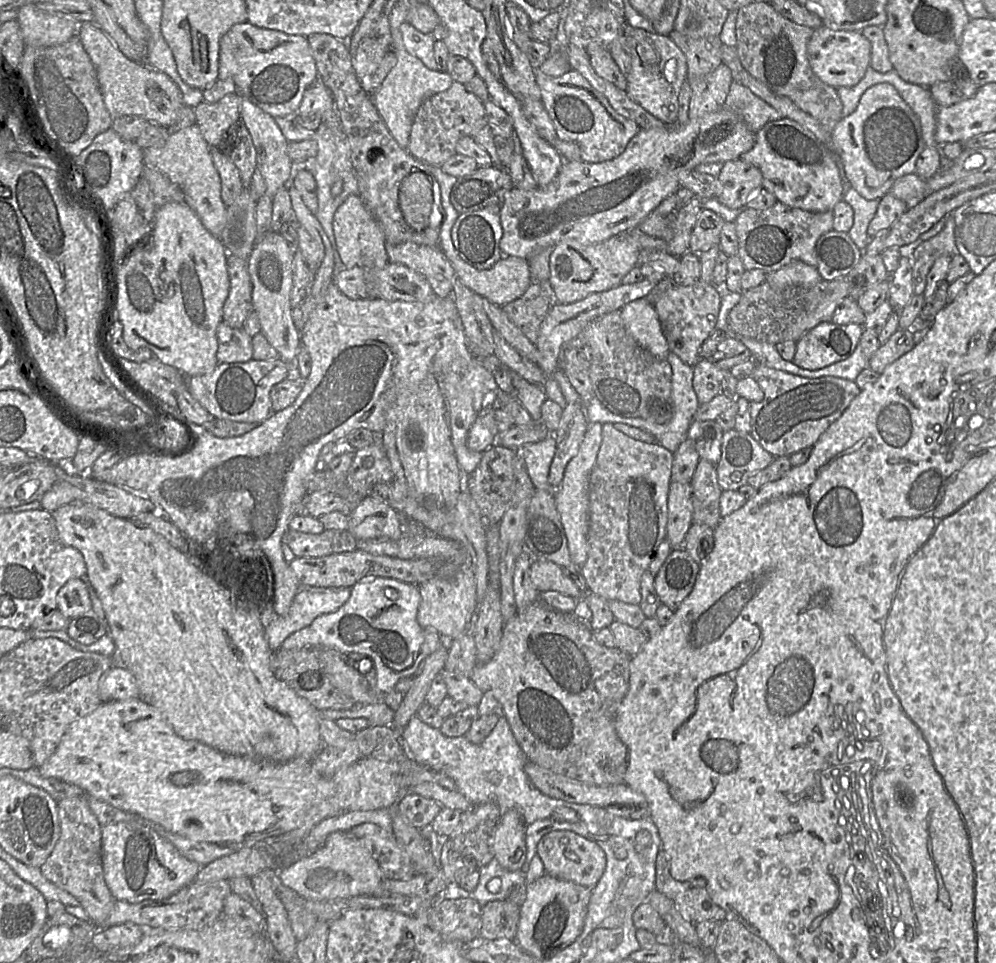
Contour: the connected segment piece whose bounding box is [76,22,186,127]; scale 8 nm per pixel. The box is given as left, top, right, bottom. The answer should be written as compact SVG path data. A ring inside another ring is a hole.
M81 22L79 24L76 36L96 68L104 103L113 119L124 115L135 115L163 127L174 125L180 118L180 111L186 106L182 92L175 81L169 75L157 71L150 65L128 59L96 23Z

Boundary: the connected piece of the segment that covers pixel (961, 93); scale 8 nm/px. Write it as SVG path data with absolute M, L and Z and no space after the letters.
M956 58L951 63L951 79L929 87L931 95L939 107L950 106L972 97L979 86L967 77L965 67Z

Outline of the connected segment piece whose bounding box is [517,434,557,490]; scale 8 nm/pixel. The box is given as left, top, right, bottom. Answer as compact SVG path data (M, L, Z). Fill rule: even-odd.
M553 434L540 442L525 444L517 448L530 481L536 489L549 490L548 475L556 448Z

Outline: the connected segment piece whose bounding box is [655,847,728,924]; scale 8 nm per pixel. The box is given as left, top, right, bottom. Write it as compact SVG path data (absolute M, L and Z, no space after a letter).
M661 847L655 871L655 890L672 900L687 921L696 924L702 921L723 922L728 919L726 911L711 900L704 878L678 881L671 876L669 862Z

